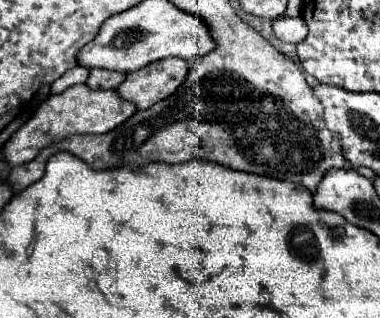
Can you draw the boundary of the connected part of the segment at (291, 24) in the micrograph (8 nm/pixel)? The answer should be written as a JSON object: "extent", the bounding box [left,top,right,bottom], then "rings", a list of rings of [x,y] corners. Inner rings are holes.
{"extent":[274,16,308,44],"rings":[[[296,16],[296,18],[278,18],[278,20],[274,20],[274,34],[282,42],[298,44],[298,42],[302,42],[308,36],[308,26],[306,26],[302,16]]]}

